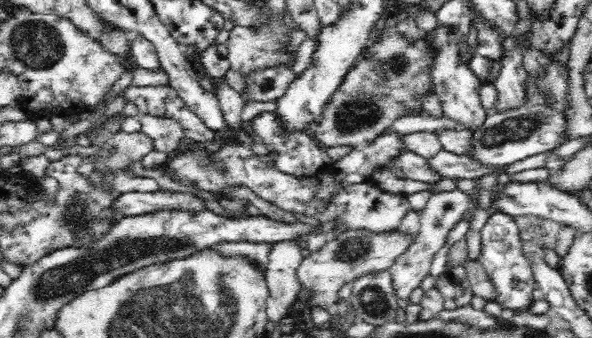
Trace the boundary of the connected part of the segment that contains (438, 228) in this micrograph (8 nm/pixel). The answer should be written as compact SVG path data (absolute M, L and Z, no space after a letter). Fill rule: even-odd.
M461 190L443 191L433 193L427 204L420 213L420 229L414 236L413 242L409 244L409 248L405 248L403 254L399 254L395 258L395 262L391 264L389 271L392 278L392 287L396 290L397 296L403 300L409 299L409 294L419 288L421 280L425 276L429 276L431 270L431 262L433 256L437 254L445 246L446 238L451 228L462 219L466 211L471 211L471 201L469 197Z

